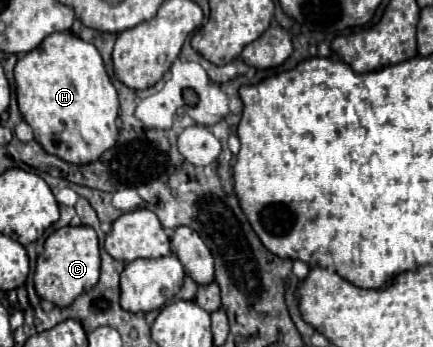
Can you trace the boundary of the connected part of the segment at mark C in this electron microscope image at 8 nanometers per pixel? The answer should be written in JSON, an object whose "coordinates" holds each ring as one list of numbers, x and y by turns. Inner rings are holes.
{"coordinates":[[65,226,55,230,45,240,45,250,37,258,35,266,35,290,43,300,55,306,69,306,77,294,91,290,99,280,99,242,91,226]]}

